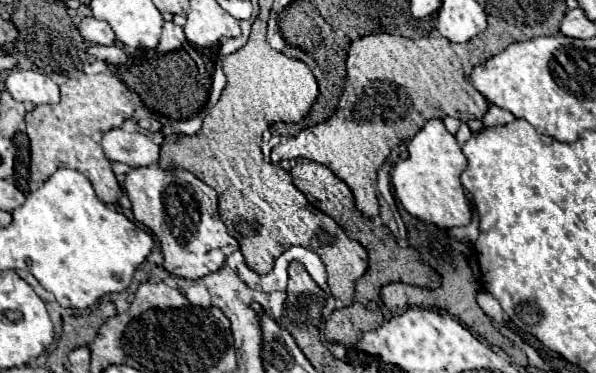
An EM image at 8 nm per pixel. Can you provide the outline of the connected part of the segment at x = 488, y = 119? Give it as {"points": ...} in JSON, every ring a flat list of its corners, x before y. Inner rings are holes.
{"points":[[490,104,486,116,482,118,485,127,504,126,504,124,508,124,512,120,514,120,514,116,508,110,502,110,502,108,494,106,494,104]]}

